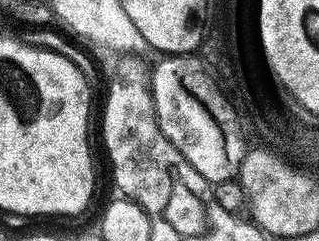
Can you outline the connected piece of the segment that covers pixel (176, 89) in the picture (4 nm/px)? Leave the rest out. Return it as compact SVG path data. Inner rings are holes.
M172 54L159 57L159 62L155 64L154 71L148 74L148 89L154 101L154 116L158 121L160 132L170 141L170 143L181 152L184 160L204 176L204 160L206 160L206 150L214 148L214 140L218 138L218 132L210 118L200 110L200 106L182 90L178 76L184 68L194 68L199 59L194 56L184 54ZM176 72L178 76L176 76Z

